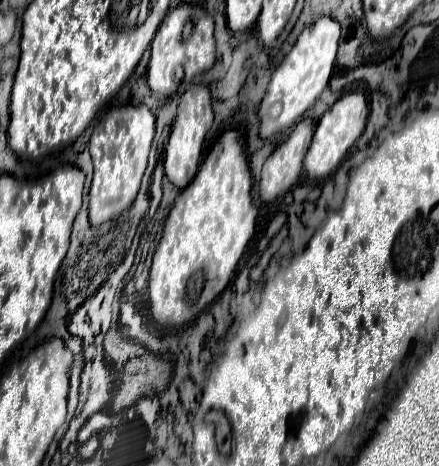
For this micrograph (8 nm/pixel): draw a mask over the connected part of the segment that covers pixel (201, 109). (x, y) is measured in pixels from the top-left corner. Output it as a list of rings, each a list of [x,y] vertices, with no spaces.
[[[194,86],[190,88],[182,98],[180,98],[180,106],[172,124],[172,132],[170,132],[170,140],[166,146],[166,162],[164,162],[164,172],[166,178],[176,184],[178,188],[186,188],[192,178],[198,172],[200,160],[202,160],[202,144],[206,138],[206,132],[210,130],[214,122],[214,112],[212,112],[212,96],[210,90],[206,86]]]

